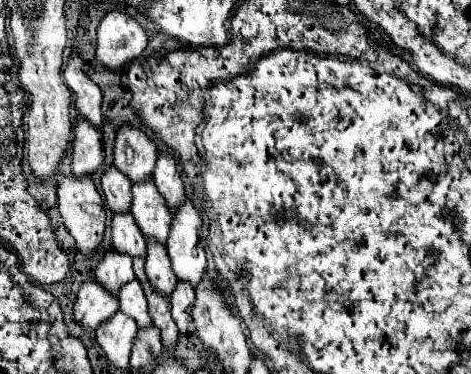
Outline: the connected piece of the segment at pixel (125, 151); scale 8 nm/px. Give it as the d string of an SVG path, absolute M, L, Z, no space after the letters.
M128 123L116 129L114 165L128 175L132 183L140 183L152 177L156 165L156 145L148 135Z

